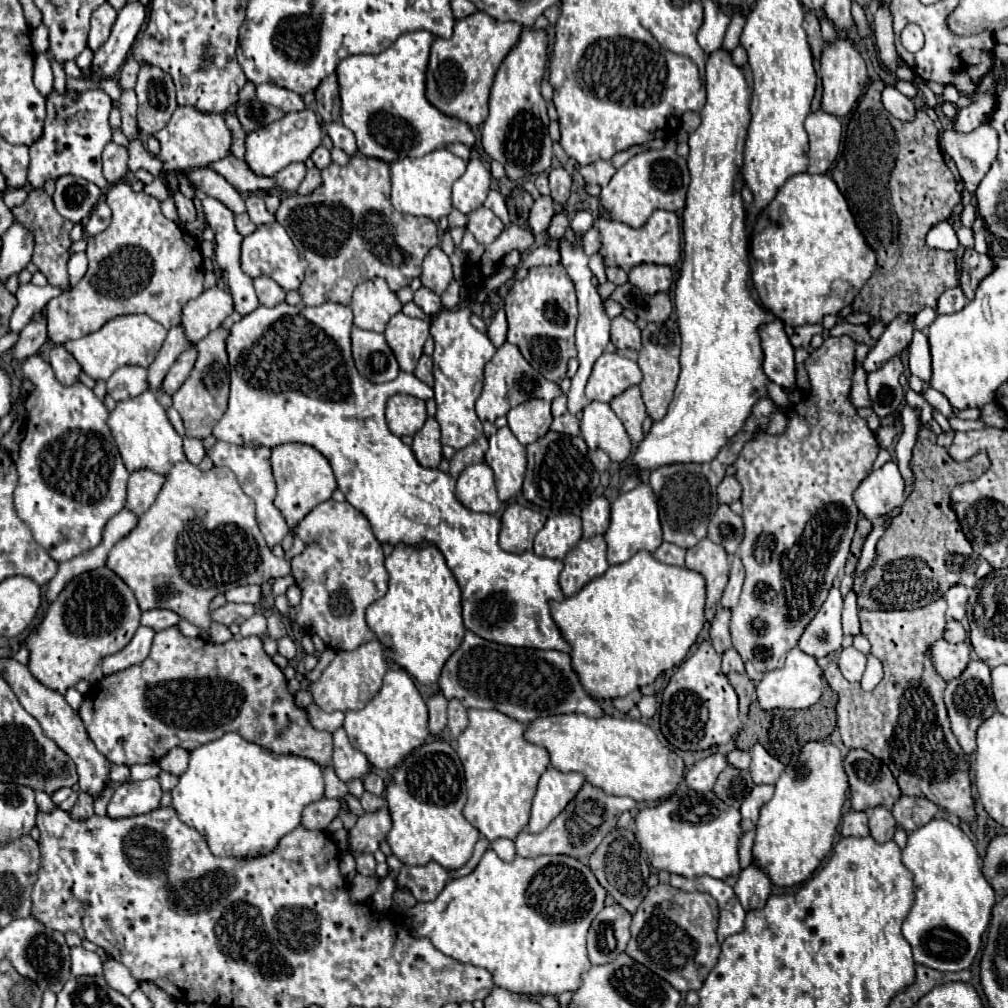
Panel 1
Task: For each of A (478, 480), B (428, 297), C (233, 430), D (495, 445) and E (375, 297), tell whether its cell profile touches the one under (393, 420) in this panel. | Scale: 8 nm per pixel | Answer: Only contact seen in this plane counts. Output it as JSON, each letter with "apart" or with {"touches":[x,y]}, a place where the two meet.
{"A":"apart","B":"apart","C":{"touches":[385,410]},"D":"apart","E":"apart"}

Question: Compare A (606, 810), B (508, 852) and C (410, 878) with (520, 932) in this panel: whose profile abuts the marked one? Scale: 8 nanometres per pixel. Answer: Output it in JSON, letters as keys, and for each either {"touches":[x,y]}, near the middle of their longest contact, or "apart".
{"A":{"touches":[552,854]},"B":{"touches":[500,857]},"C":{"touches":[437,894]}}

